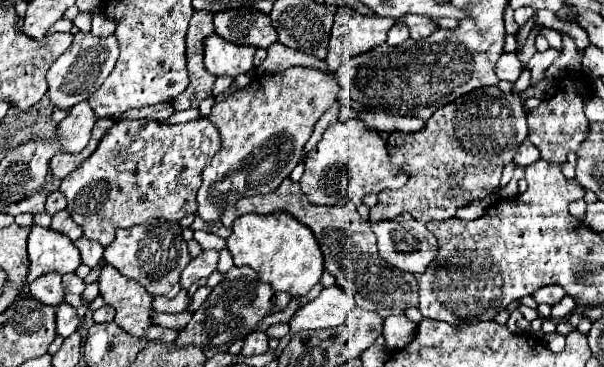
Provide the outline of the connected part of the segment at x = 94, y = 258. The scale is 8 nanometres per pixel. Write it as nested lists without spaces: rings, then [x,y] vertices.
[[[80,237],[80,239],[74,241],[74,245],[80,249],[80,255],[82,255],[82,263],[84,263],[84,265],[88,265],[88,267],[96,267],[96,265],[102,261],[104,247],[102,247],[98,241]]]

